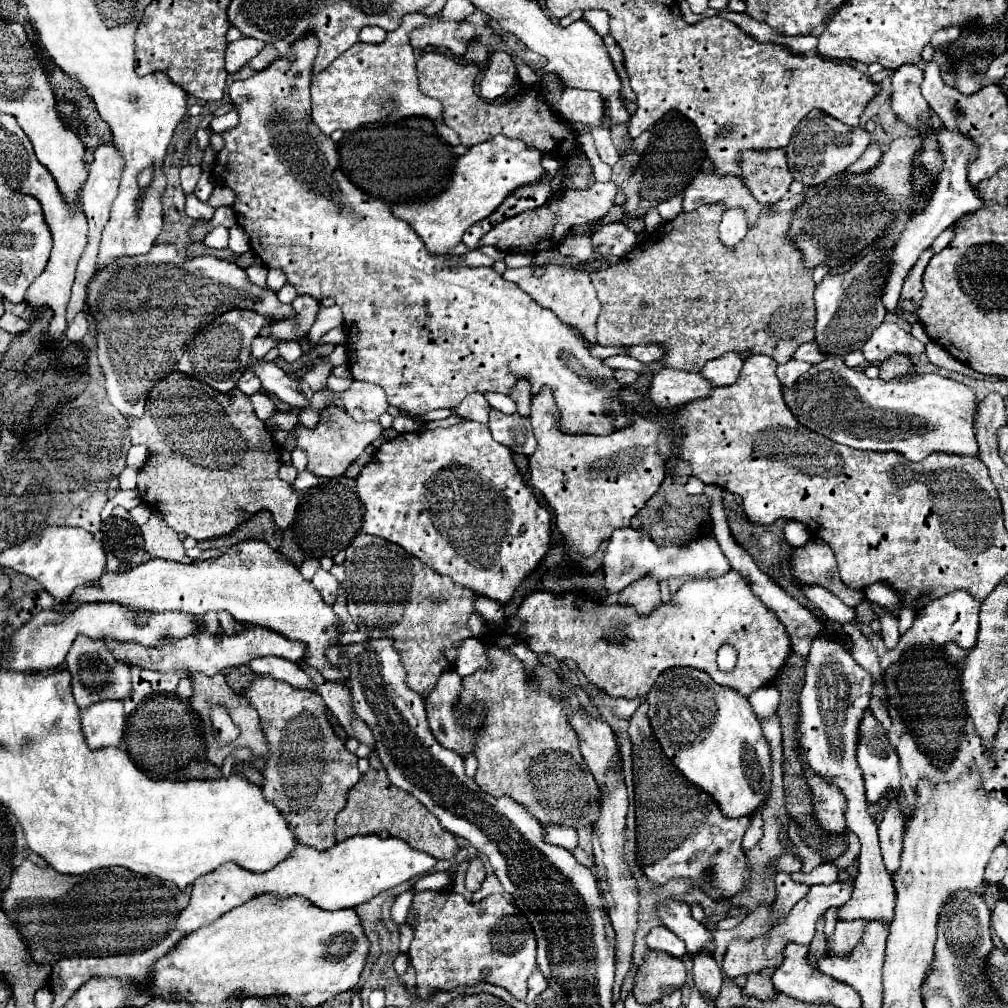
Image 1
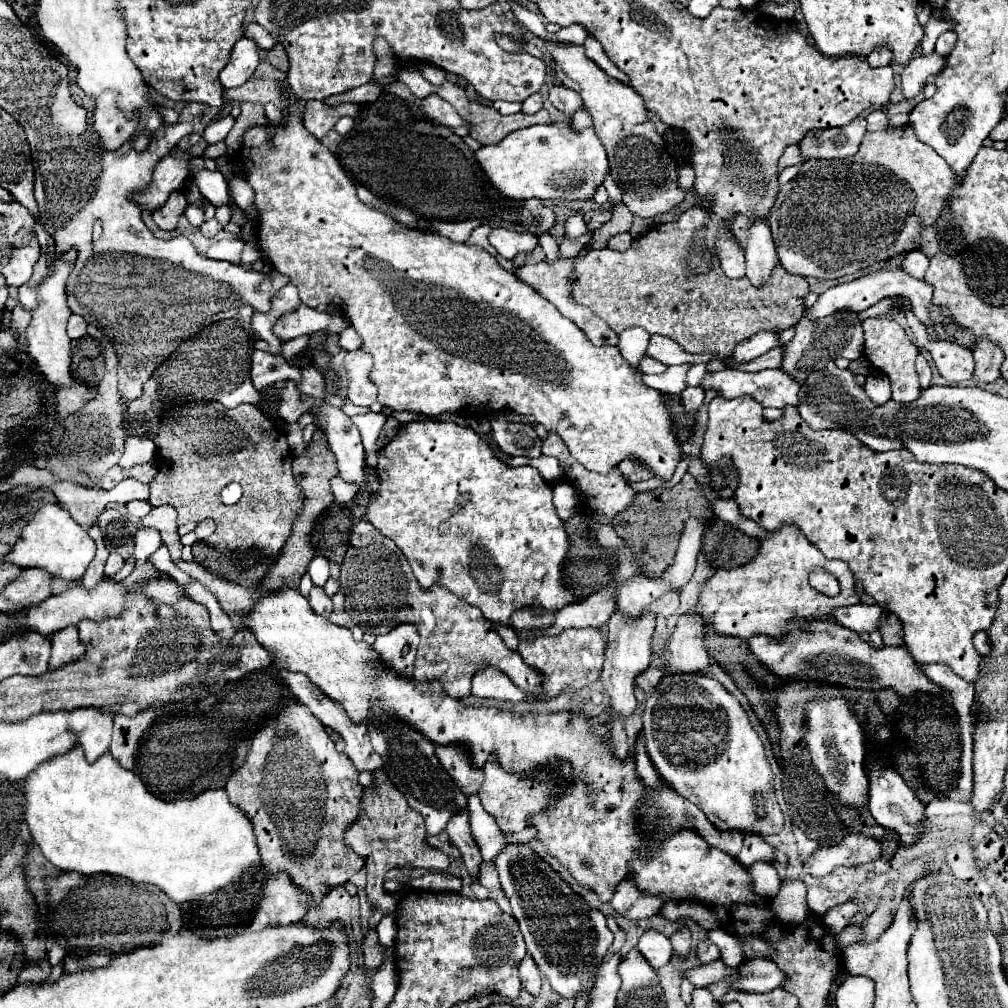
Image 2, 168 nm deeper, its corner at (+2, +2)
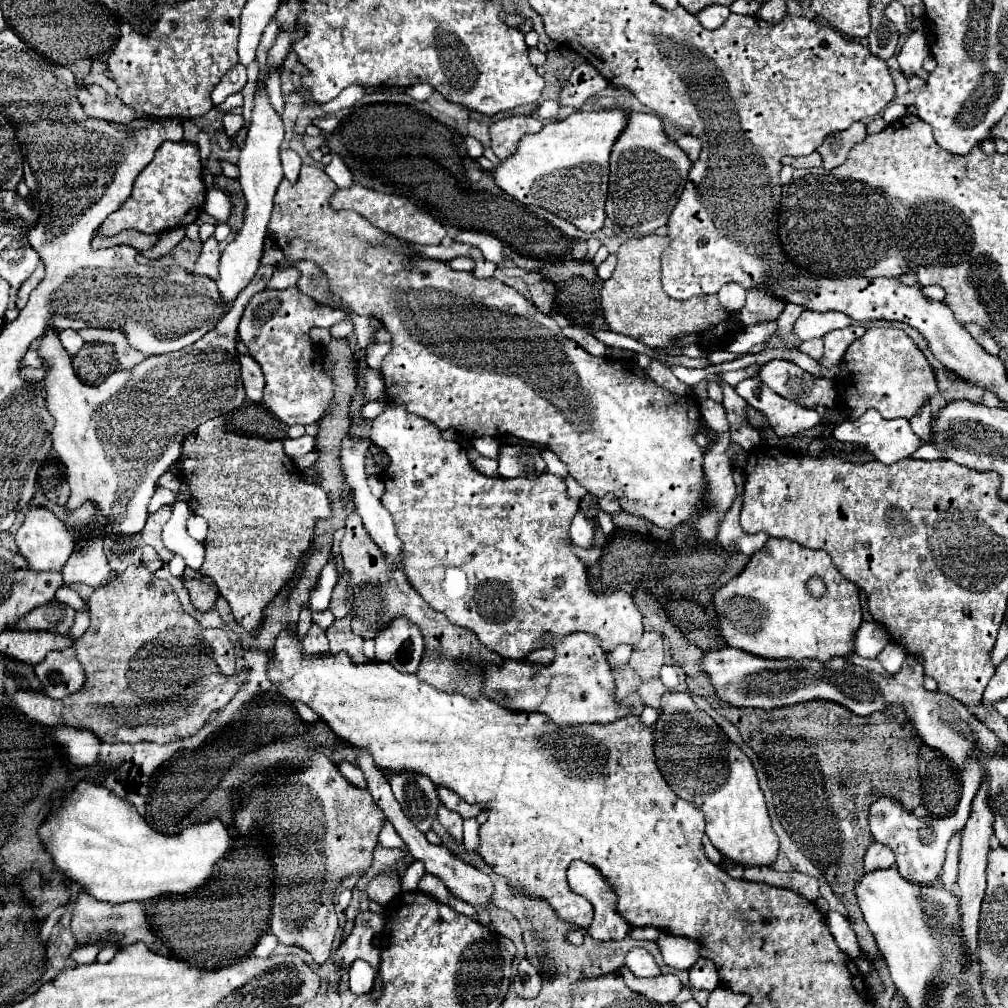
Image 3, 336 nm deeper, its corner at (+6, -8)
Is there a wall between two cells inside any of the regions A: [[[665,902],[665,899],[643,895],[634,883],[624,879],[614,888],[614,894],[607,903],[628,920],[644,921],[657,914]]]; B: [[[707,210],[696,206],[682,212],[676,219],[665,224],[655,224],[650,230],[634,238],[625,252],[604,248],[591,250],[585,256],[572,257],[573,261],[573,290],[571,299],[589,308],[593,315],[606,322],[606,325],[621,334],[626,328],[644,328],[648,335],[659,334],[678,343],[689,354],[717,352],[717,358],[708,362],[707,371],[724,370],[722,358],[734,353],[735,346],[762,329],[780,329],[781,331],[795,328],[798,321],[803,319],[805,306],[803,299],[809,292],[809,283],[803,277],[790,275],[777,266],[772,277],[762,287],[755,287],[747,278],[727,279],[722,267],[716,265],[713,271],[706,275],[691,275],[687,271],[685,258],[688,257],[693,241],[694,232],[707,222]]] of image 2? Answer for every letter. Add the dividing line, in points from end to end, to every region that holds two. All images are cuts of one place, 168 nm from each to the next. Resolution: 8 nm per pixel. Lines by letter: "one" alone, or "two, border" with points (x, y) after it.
A: one
B: one

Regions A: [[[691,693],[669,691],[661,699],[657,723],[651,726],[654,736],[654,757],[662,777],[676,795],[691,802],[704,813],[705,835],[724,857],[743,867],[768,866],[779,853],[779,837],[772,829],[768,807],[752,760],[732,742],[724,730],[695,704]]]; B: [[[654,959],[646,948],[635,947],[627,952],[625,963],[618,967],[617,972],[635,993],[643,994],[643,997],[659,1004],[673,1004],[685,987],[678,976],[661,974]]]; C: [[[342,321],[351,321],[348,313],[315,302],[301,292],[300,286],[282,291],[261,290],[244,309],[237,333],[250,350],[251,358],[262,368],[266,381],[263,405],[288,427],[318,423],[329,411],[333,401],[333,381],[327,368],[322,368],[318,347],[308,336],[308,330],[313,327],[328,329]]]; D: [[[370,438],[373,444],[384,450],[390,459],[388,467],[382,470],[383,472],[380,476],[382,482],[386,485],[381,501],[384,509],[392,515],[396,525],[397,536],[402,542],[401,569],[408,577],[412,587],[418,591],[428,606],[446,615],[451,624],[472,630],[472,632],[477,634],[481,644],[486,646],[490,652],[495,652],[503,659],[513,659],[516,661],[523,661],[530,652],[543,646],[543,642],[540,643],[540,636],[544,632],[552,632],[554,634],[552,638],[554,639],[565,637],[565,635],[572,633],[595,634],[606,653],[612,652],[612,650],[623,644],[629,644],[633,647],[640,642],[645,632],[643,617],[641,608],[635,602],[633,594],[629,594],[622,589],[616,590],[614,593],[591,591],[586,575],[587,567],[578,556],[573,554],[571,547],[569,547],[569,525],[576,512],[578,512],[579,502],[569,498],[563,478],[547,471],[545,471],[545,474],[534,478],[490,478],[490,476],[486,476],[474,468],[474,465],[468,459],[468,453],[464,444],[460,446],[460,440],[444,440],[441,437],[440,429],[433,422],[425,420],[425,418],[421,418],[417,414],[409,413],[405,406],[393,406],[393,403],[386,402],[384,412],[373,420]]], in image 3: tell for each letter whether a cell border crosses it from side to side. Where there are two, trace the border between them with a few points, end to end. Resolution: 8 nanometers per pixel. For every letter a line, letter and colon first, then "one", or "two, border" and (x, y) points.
A: one
B: two, border (624, 963), (631, 972), (640, 977), (651, 977), (660, 973)
C: one
D: one

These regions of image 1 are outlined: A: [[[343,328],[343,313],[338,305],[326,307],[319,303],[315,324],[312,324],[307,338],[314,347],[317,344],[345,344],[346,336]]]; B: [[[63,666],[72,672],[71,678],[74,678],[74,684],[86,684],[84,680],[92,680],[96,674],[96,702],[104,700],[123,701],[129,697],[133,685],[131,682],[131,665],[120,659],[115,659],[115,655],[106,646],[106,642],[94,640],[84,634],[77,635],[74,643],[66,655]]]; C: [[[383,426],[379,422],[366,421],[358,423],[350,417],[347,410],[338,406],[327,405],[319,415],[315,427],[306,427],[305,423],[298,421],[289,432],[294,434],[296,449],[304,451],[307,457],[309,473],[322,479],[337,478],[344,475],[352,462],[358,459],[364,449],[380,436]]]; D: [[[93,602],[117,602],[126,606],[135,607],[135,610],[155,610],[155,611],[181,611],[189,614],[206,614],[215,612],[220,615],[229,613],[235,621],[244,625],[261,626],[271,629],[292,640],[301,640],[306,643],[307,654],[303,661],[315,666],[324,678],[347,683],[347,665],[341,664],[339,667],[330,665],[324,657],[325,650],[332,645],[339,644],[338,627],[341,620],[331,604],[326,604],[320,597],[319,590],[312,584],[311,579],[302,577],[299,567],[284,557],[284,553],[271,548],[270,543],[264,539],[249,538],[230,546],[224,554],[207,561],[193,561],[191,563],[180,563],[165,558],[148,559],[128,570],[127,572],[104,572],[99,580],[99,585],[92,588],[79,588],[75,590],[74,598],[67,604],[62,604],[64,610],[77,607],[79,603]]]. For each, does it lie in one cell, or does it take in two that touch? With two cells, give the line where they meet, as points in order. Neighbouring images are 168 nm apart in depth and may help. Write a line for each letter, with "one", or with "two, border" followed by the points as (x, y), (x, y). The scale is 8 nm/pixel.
A: two, border (342, 327), (338, 326), (328, 330), (319, 338), (319, 343)
B: one
C: one
D: one

